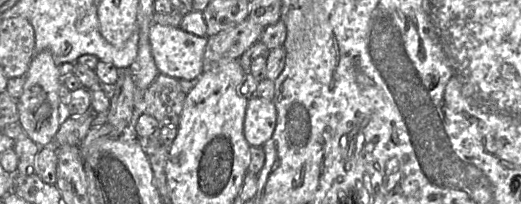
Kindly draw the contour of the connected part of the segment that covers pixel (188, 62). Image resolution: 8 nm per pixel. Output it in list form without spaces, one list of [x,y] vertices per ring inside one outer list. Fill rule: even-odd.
[[[154,24],[149,41],[160,74],[187,81],[196,81],[203,74],[208,37],[193,35],[180,27]]]

